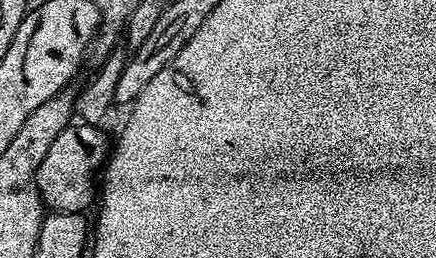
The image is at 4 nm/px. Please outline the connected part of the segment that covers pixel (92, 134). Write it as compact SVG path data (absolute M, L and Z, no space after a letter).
M71 123L67 129L60 131L60 135L56 135L52 147L48 147L48 155L44 155L44 163L40 163L38 168L38 190L47 210L82 213L93 201L95 204L96 186L108 160L106 137L100 130L97 124Z

